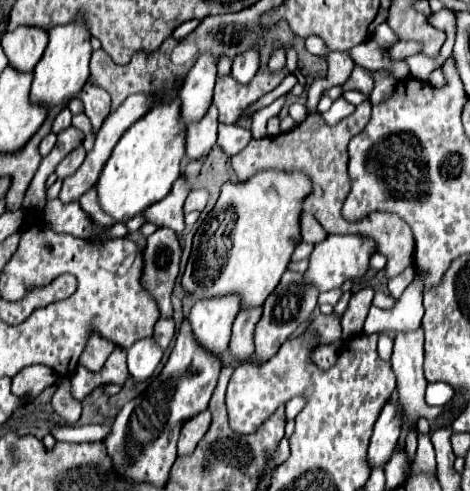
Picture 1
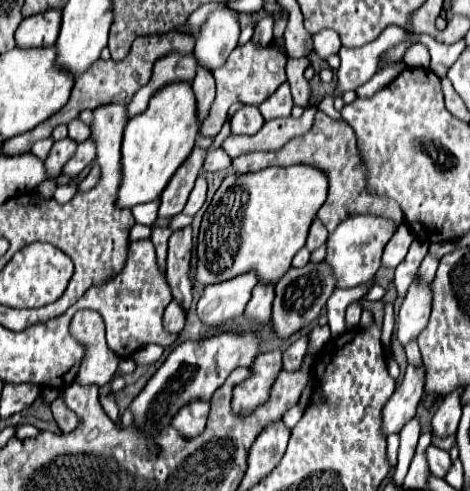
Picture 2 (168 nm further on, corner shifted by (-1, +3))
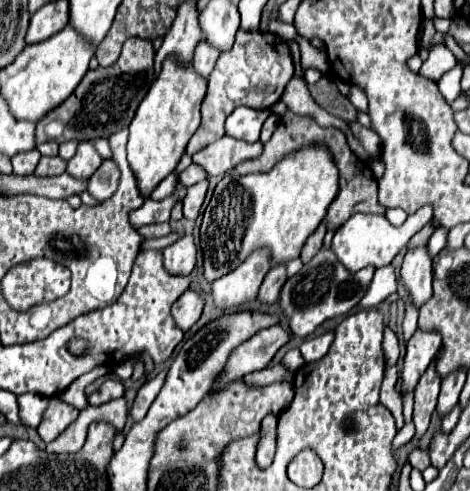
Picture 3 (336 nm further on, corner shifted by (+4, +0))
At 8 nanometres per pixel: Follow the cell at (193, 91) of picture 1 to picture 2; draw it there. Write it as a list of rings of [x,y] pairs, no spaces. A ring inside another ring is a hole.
[[[217,9],[209,13],[195,35],[195,57],[199,65],[209,67],[211,71],[221,67],[229,53],[237,47],[239,31],[239,21],[231,11]]]

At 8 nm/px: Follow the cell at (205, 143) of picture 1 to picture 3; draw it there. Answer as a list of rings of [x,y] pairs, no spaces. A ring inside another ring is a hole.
[[[202,40],[202,42],[196,46],[196,54],[194,54],[192,66],[194,66],[194,70],[196,70],[200,76],[208,78],[210,72],[214,70],[214,64],[216,64],[218,56],[220,56],[220,52],[218,52],[216,48],[208,46],[208,44]]]

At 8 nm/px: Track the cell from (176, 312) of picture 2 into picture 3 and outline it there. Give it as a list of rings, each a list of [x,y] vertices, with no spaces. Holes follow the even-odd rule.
[[[186,290],[174,304],[172,304],[172,318],[180,330],[188,330],[202,314],[202,298],[194,290]]]

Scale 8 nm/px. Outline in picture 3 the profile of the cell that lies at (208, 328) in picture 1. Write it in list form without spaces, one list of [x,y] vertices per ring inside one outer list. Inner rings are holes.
[[[256,250],[236,270],[212,282],[212,300],[220,310],[238,308],[256,298],[258,288],[270,270],[268,250]]]

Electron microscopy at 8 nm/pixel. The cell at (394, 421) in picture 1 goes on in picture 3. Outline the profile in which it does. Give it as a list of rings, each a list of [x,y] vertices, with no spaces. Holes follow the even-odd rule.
[[[416,330],[416,334],[408,340],[402,366],[402,394],[408,394],[416,388],[420,376],[426,372],[432,358],[436,356],[440,342],[442,342],[440,334],[422,332],[422,330]]]

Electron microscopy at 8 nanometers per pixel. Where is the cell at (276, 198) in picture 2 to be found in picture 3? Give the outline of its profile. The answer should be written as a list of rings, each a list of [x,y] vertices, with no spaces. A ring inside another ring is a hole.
[[[306,146],[304,150],[298,150],[282,158],[270,172],[264,172],[264,174],[248,174],[240,178],[224,176],[214,188],[214,194],[210,198],[210,204],[204,212],[202,226],[200,226],[204,278],[208,282],[222,278],[224,274],[240,266],[254,250],[260,250],[260,248],[270,250],[272,266],[286,264],[298,258],[306,238],[318,228],[318,224],[326,216],[326,208],[334,200],[336,192],[338,192],[338,170],[328,150],[324,150],[324,146]]]

